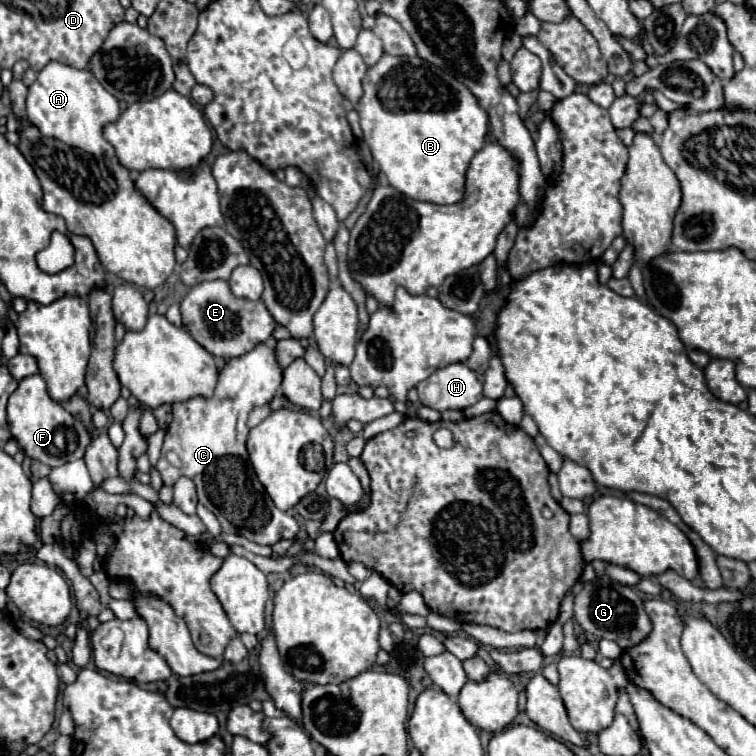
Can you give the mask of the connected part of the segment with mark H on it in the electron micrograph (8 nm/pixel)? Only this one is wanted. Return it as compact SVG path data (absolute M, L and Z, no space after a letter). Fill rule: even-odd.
M452 364L452 366L446 366L446 368L440 368L436 370L430 378L426 378L424 382L420 382L416 386L418 390L418 396L420 396L420 402L442 412L442 410L464 410L472 404L476 404L480 398L482 398L482 382L484 382L484 376L470 370L468 366L464 364ZM426 386L436 386L436 390L426 390Z

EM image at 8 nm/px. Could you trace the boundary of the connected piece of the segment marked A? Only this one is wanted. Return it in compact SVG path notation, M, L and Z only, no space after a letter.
M50 62L42 68L36 82L28 88L26 100L28 120L50 138L56 138L68 146L80 148L90 154L102 154L112 158L114 148L104 138L102 130L120 116L118 100L104 90L104 86L94 78L90 70L78 70L60 62Z

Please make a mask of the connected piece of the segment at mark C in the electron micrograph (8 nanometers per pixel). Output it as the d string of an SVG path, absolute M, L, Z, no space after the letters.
M258 344L252 352L228 360L218 376L212 398L192 398L172 406L172 422L166 428L162 456L156 464L166 486L174 486L180 476L192 478L198 490L198 502L218 518L224 532L232 534L234 524L236 534L268 546L282 538L296 538L298 524L292 512L282 512L274 506L258 482L248 460L244 426L250 410L268 404L280 388L280 382L282 370L272 344Z

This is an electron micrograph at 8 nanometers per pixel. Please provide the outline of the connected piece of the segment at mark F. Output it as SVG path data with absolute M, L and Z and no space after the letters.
M40 374L20 380L18 388L10 394L10 398L8 398L8 426L10 426L12 438L18 442L22 452L34 460L40 460L42 464L46 464L50 468L82 458L86 446L92 440L88 430L82 426L82 422L74 420L74 416L68 414L62 408L62 404L54 402L48 396L46 382Z

